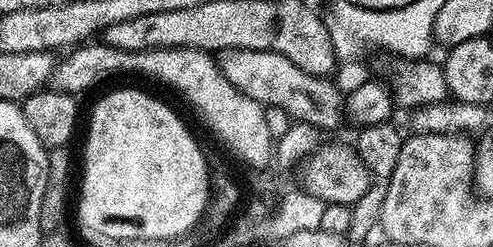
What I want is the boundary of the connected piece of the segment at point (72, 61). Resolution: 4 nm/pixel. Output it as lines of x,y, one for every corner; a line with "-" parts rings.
84,42
79,46
73,47
72,52
64,61
57,63
52,69
50,84
57,92
67,92
69,94
81,94
87,88
92,88
95,84
103,82
107,76
120,76
123,72
141,72
144,76
153,76
156,80
161,80
168,88
173,88
194,111
200,115
200,120
241,160
244,164
249,164
252,170
264,170
267,165
274,160
274,138
270,134
270,129
266,127
264,117
265,105
259,104
254,98
246,98
222,74
217,61
209,53
200,52
197,48
149,48
147,52
127,52
111,48
110,45
97,42

